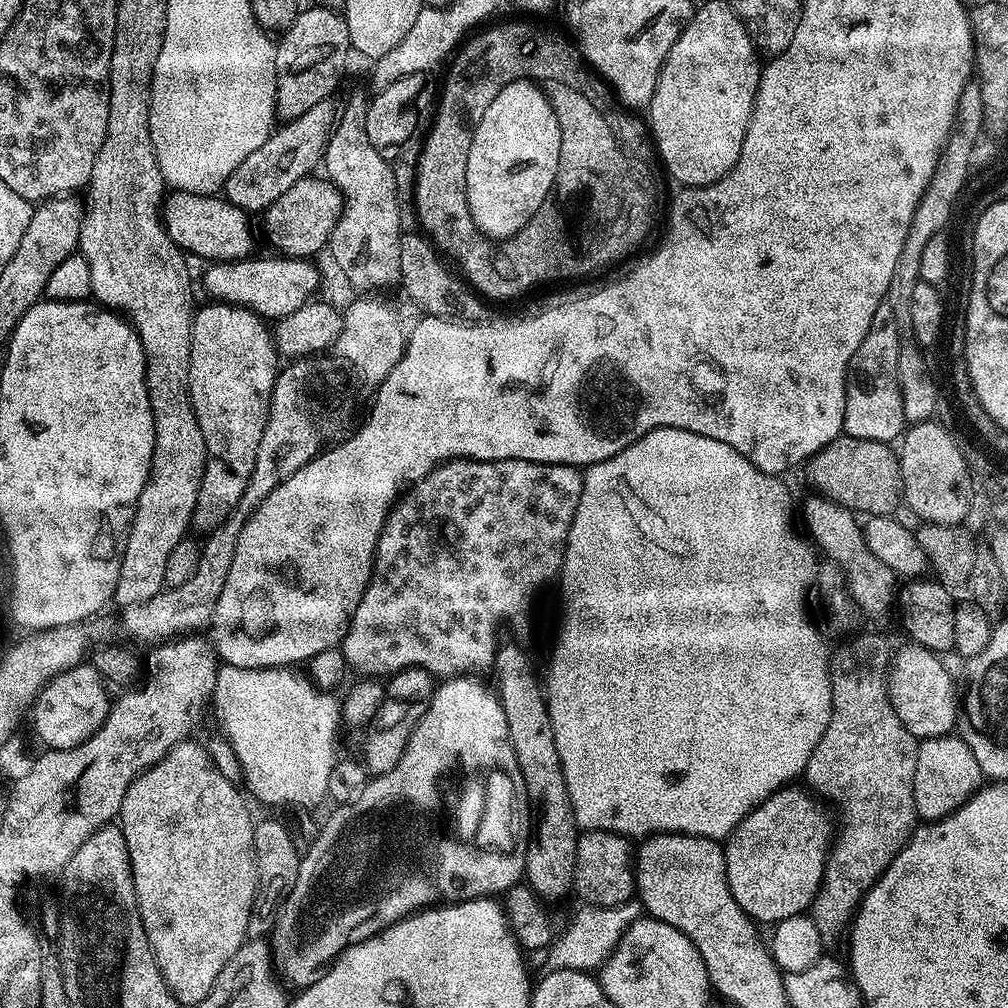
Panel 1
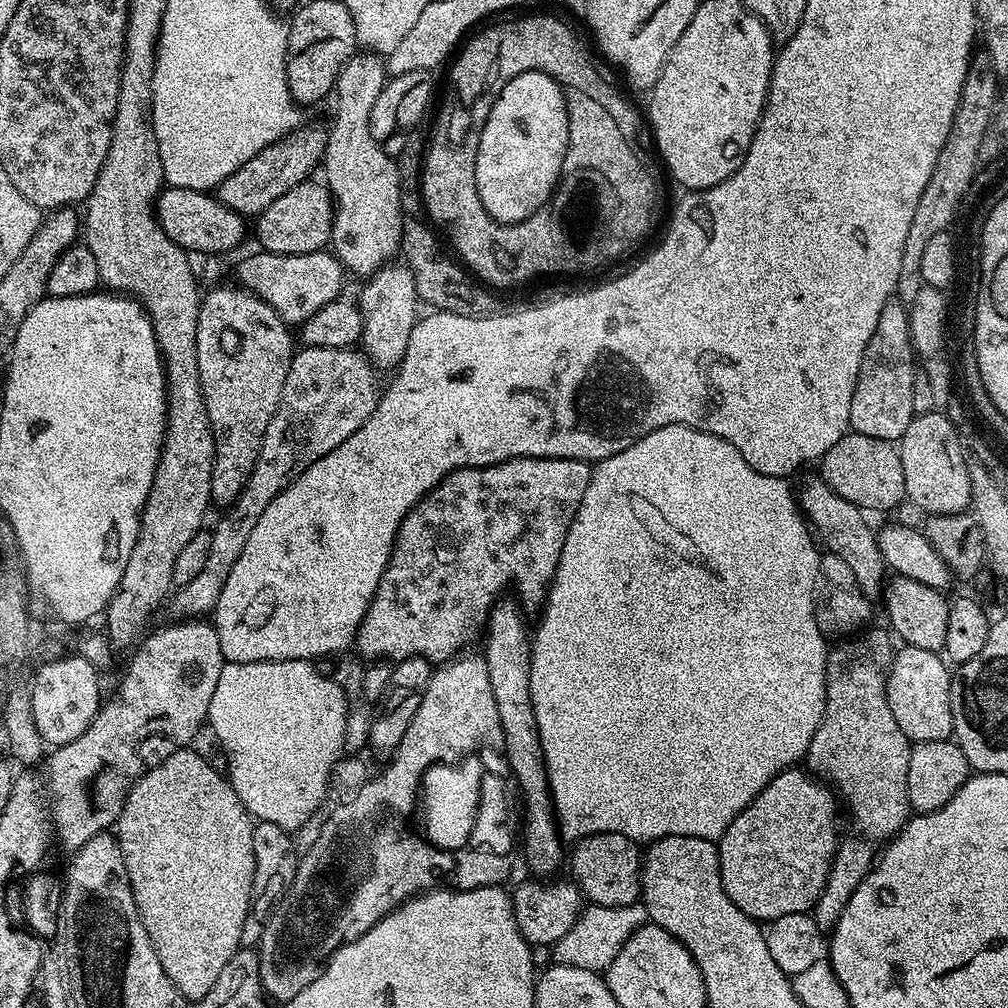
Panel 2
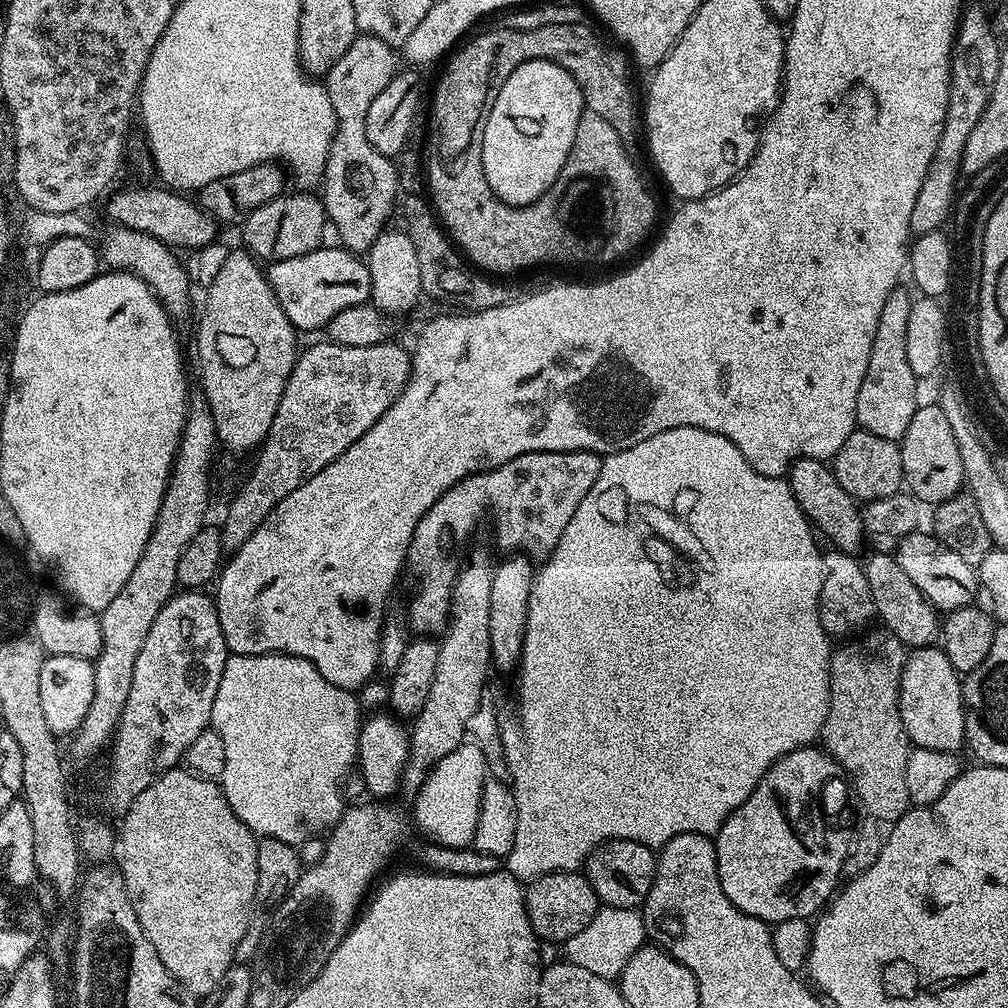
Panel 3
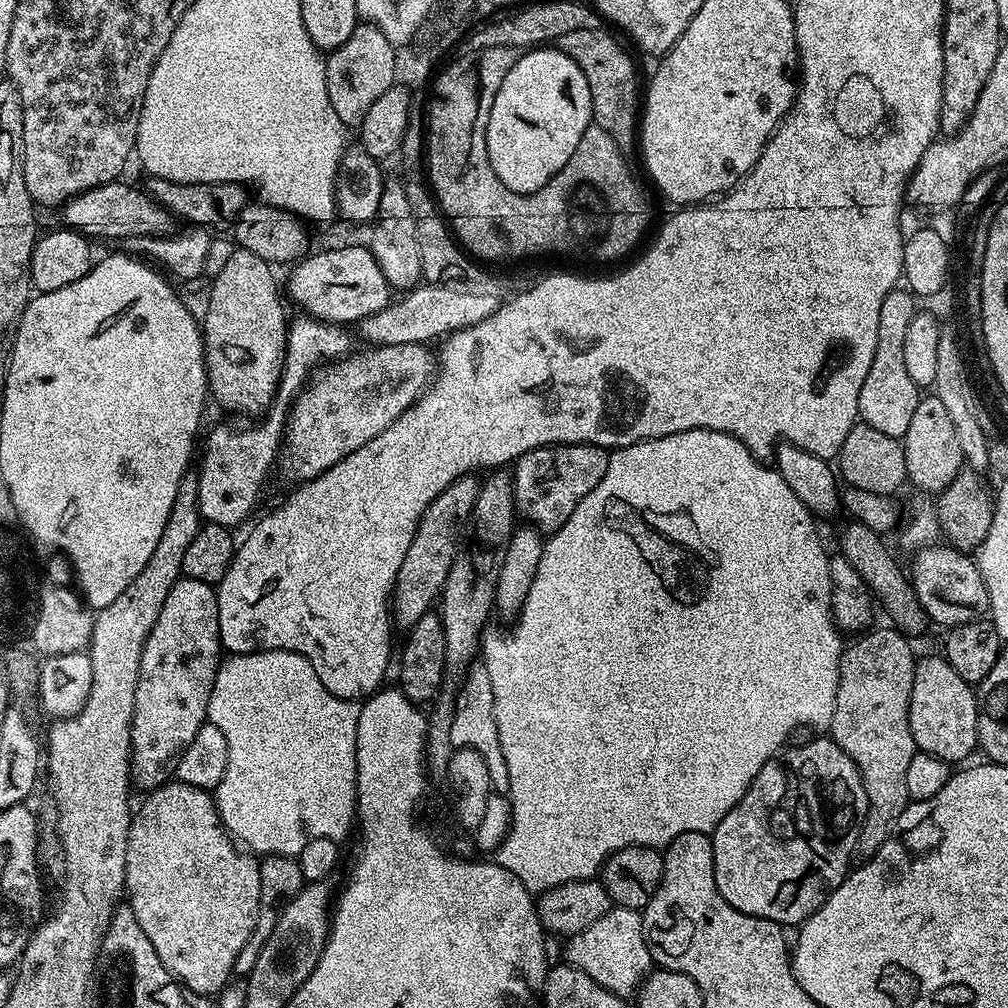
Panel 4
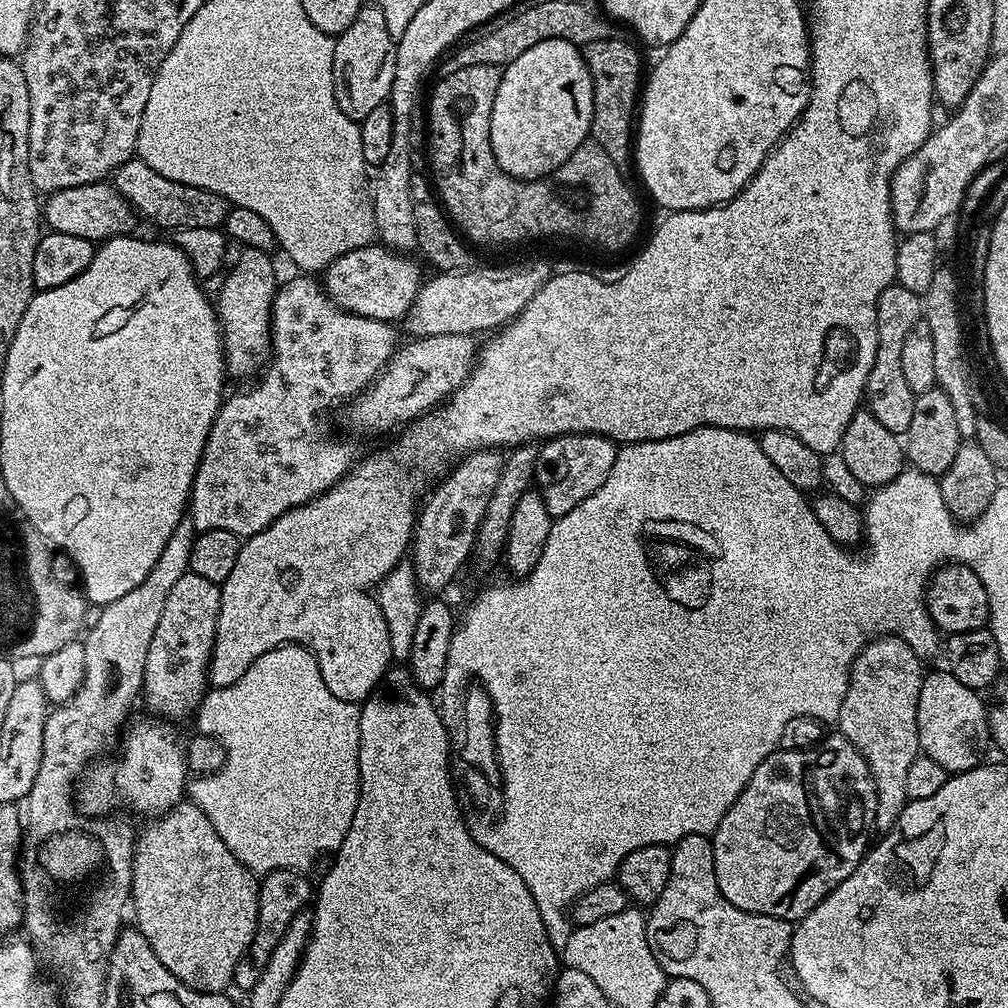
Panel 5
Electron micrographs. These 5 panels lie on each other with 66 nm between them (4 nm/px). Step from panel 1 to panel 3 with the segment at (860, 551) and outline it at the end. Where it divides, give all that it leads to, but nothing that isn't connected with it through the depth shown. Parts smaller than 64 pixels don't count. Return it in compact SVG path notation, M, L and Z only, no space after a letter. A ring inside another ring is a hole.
M802 458L796 460L788 469L786 479L793 498L800 503L800 509L818 529L819 535L824 535L833 549L851 554L859 553L859 548L863 546L864 540L866 541L864 523L860 517L861 509L857 501L853 500L850 494L846 494L842 486L838 486L838 478L831 467L823 460Z

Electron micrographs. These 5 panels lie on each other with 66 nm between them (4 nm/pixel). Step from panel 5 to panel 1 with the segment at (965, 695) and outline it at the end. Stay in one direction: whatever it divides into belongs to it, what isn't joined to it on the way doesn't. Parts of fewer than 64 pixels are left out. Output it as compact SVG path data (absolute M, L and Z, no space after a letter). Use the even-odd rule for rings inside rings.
M907 642L893 651L886 668L888 701L898 718L920 740L949 735L958 724L958 688L952 685L952 676L944 669L937 653L921 644Z

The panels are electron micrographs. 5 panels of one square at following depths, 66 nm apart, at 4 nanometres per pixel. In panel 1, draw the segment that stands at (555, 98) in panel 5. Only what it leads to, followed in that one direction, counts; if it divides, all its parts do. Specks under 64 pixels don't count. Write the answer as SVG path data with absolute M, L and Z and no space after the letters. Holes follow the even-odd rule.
M512 80L506 86L502 86L502 90L498 90L498 94L494 98L494 102L490 102L490 106L486 106L484 111L479 113L478 119L472 128L472 142L468 157L466 158L466 182L464 183L464 193L468 199L468 212L472 216L473 222L476 224L477 232L483 234L489 241L503 242L522 231L526 226L526 222L530 222L530 218L534 218L534 214L542 206L542 202L546 202L546 198L552 195L552 184L556 181L556 175L560 169L560 147L562 146L562 134L558 130L558 118L554 114L554 110L550 106L547 95L543 91L540 92L527 80Z

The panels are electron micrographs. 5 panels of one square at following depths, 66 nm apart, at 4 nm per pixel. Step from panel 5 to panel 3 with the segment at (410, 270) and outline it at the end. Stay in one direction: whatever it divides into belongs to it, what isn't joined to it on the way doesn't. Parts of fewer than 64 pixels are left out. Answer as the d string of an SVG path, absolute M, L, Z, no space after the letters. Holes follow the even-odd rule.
M321 246L298 258L273 260L267 265L266 275L273 292L285 311L286 318L301 333L323 329L342 310L369 303L372 295L372 275L367 263L357 253L343 246Z

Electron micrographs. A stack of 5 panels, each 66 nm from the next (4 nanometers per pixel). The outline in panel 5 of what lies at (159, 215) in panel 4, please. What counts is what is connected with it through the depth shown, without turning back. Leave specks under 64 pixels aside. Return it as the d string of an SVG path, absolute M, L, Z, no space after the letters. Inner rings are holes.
M108 182L70 186L70 190L58 190L51 193L42 204L42 220L53 232L75 234L77 238L86 238L93 242L103 242L111 236L123 236L131 233L138 221L137 213L132 211L128 200L115 186Z

